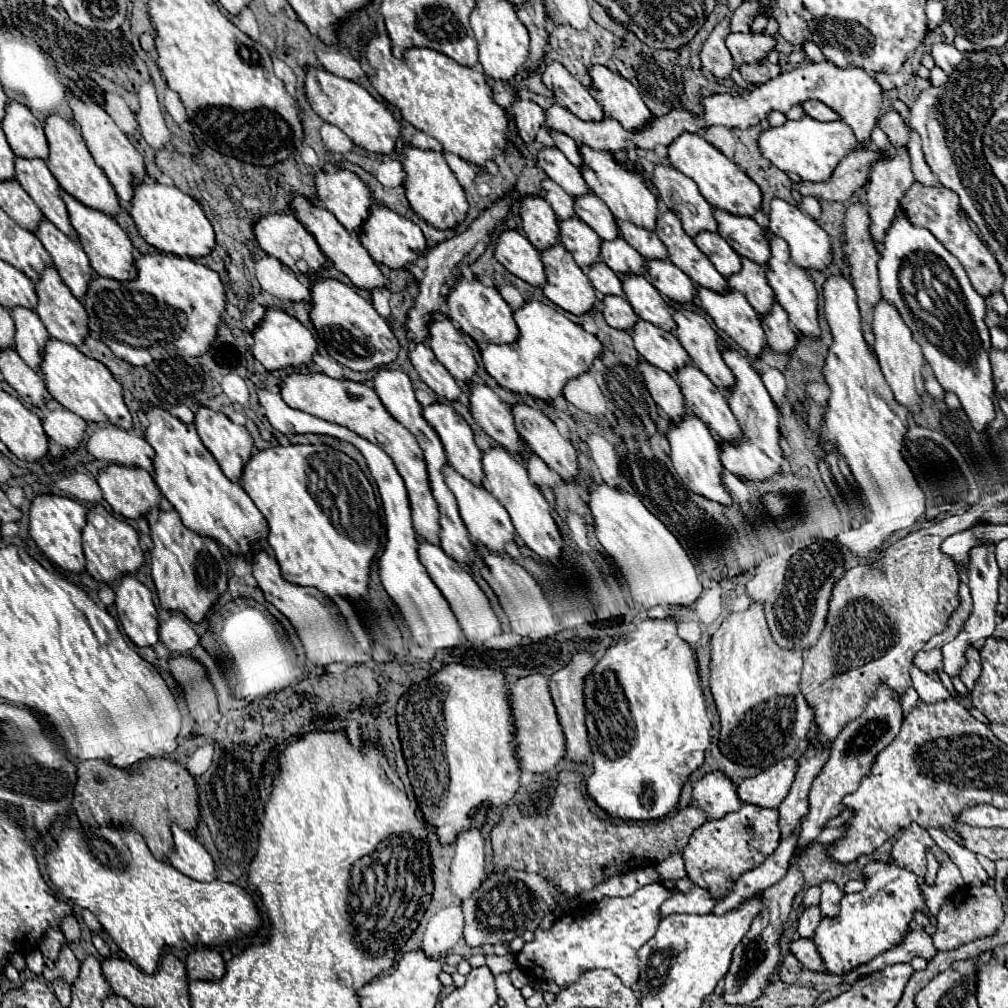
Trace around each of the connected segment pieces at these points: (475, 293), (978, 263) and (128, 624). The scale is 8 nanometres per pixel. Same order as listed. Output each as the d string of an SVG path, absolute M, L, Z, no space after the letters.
M458 277L454 289L446 297L448 317L460 325L464 333L468 333L478 345L486 343L514 343L518 337L518 327L512 319L510 305L500 297L496 287L486 287L482 281L468 281L466 277Z
M914 183L908 193L904 195L904 199L900 201L900 207L908 213L910 221L914 225L926 227L964 267L964 271L968 273L972 287L982 295L982 297L990 297L996 291L1002 289L1002 281L1004 275L1000 273L1000 267L996 263L996 259L992 257L992 253L986 249L986 245L976 237L976 231L968 225L968 221L964 217L960 217L960 203L956 201L956 193L944 189L944 187L926 187L922 183Z
M124 575L114 589L118 619L124 633L138 647L150 647L158 641L158 613L150 589L134 575Z

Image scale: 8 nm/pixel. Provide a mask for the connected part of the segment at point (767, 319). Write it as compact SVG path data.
M772 303L770 311L766 315L760 315L760 321L770 349L776 349L778 353L786 353L796 345L798 335L794 333L788 321L788 313L778 303Z

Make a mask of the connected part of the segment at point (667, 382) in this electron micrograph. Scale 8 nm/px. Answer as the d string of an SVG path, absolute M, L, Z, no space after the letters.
M642 359L638 361L638 371L656 405L660 405L672 421L680 421L680 417L684 415L684 397L674 377Z

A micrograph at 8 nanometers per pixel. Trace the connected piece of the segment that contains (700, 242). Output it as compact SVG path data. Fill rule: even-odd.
M700 231L694 237L694 243L712 261L716 271L722 273L724 277L730 277L732 273L740 271L740 257L738 257L738 253L718 233Z

